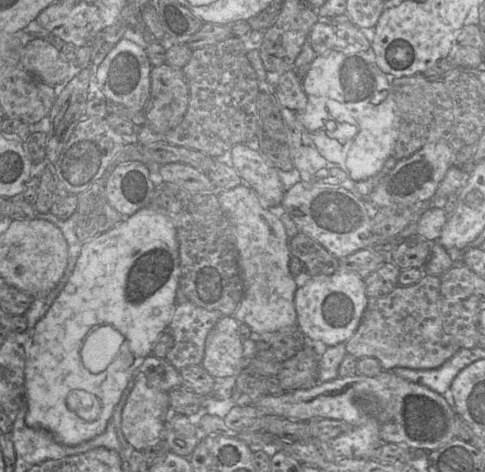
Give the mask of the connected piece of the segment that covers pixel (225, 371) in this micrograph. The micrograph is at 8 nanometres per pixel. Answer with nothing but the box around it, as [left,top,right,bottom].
[201,316,243,379]

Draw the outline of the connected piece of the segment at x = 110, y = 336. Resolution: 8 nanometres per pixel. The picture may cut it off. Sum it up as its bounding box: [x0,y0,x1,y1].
[81,325,124,374]

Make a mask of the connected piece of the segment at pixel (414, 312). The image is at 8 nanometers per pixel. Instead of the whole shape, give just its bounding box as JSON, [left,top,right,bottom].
[345,275,461,371]

